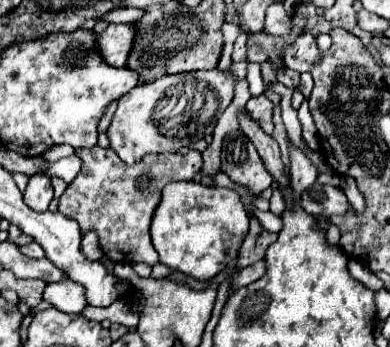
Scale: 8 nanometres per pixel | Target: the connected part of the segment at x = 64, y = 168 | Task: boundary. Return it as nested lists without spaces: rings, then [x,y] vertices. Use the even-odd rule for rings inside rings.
[[[69,156],[66,158],[61,158],[61,160],[57,160],[57,162],[47,162],[45,160],[45,164],[47,164],[47,168],[41,172],[41,174],[45,174],[45,176],[59,176],[59,178],[63,178],[67,184],[73,181],[73,178],[79,174],[81,170],[81,160],[77,158],[77,156]]]

